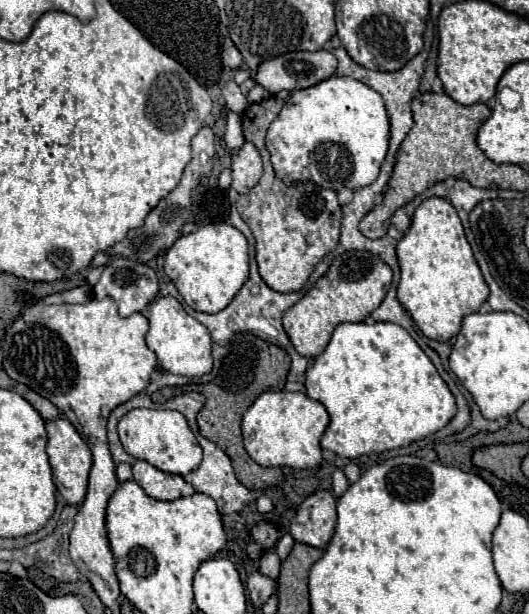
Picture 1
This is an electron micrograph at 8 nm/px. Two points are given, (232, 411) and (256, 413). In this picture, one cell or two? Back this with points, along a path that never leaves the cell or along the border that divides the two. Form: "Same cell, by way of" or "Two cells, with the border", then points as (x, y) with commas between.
Two cells, with the border (273, 391), (263, 392), (247, 408), (241, 422), (242, 439), (247, 454), (259, 466), (282, 467)

